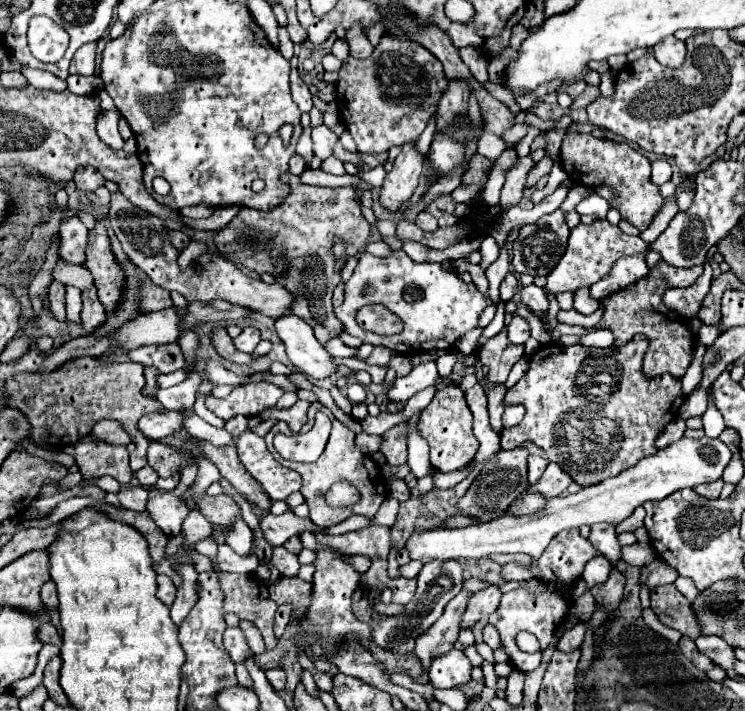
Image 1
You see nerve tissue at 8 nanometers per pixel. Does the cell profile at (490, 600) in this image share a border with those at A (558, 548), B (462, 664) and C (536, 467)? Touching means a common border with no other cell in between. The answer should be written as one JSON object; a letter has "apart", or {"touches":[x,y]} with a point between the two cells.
{"A":{"touches":[497,606]},"B":"apart","C":"apart"}

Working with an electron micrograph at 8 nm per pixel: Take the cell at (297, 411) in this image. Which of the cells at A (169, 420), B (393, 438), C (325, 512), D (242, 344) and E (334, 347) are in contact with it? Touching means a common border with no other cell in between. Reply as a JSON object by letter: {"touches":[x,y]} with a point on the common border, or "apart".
{"A":"apart","B":"apart","C":{"touches":[285,422]},"D":"apart","E":"apart"}

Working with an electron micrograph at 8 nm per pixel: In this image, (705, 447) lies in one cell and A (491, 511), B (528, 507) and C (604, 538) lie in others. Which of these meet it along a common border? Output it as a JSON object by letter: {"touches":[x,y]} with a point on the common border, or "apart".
{"A":{"touches":[492,519]},"B":{"touches":[528,514]},"C":{"touches":[604,522]}}

